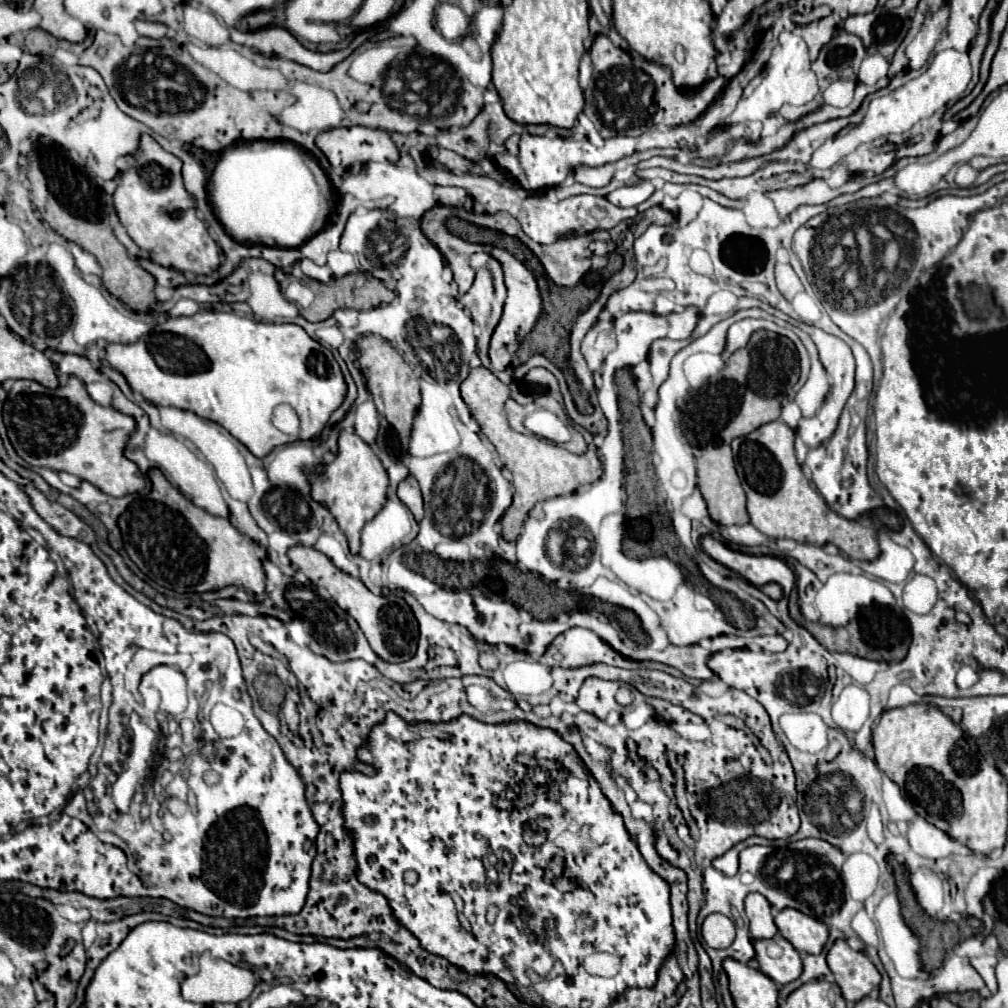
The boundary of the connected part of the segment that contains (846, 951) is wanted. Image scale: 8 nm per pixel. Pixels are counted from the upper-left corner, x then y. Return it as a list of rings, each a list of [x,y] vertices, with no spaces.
[[[838,939],[826,955],[838,987],[848,1003],[856,1003],[880,985],[880,973],[864,951],[854,951],[844,939]]]

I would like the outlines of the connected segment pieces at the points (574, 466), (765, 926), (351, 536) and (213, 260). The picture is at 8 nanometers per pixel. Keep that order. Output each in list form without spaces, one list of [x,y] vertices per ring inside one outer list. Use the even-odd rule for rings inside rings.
[[[486,367],[470,369],[470,375],[462,381],[460,391],[462,391],[464,403],[470,407],[472,417],[478,421],[482,433],[496,447],[502,465],[512,473],[512,485],[516,491],[514,491],[512,505],[508,507],[508,511],[502,517],[502,537],[506,541],[516,541],[520,535],[520,529],[524,529],[524,523],[528,519],[534,519],[534,523],[544,523],[546,501],[552,499],[552,505],[554,505],[554,499],[558,495],[570,495],[582,483],[588,485],[600,477],[602,467],[600,467],[598,457],[592,451],[584,453],[584,455],[574,455],[568,449],[558,447],[556,443],[548,443],[546,439],[540,439],[536,435],[524,435],[524,433],[510,429],[506,411],[504,411],[504,403],[508,399],[508,385],[504,385]],[[528,511],[530,511],[529,514]],[[526,515],[528,515],[527,519]],[[524,519],[526,519],[525,522]]]
[[[748,893],[744,899],[744,907],[746,907],[746,917],[750,921],[752,939],[770,939],[778,933],[766,897],[762,897],[760,893]]]
[[[342,431],[338,439],[338,453],[332,463],[326,465],[324,473],[318,475],[314,471],[310,475],[310,485],[312,485],[312,499],[322,503],[338,521],[340,529],[348,537],[350,551],[356,555],[360,551],[360,531],[364,523],[374,519],[374,515],[382,509],[386,501],[386,489],[388,489],[388,475],[380,463],[380,459],[374,455],[358,435]]]
[[[142,135],[142,143],[138,153],[134,153],[136,167],[122,173],[122,183],[114,193],[114,205],[120,217],[120,223],[128,231],[128,235],[134,239],[134,243],[150,253],[150,259],[162,267],[176,269],[180,273],[196,273],[196,275],[212,275],[220,267],[220,251],[216,241],[210,237],[206,225],[196,217],[194,199],[186,195],[184,183],[182,183],[182,161],[164,151],[150,135]]]

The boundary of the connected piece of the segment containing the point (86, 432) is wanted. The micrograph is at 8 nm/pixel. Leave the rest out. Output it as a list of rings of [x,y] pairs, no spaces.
[[[70,377],[66,387],[56,389],[28,379],[14,381],[4,407],[4,425],[16,453],[32,467],[78,475],[110,497],[144,489],[140,469],[124,457],[124,447],[136,431],[134,417],[94,403],[78,377]]]

